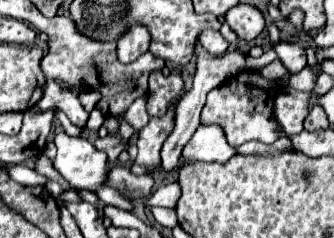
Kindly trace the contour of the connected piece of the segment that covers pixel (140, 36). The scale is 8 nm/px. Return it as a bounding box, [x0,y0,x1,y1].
[118,24,150,64]

